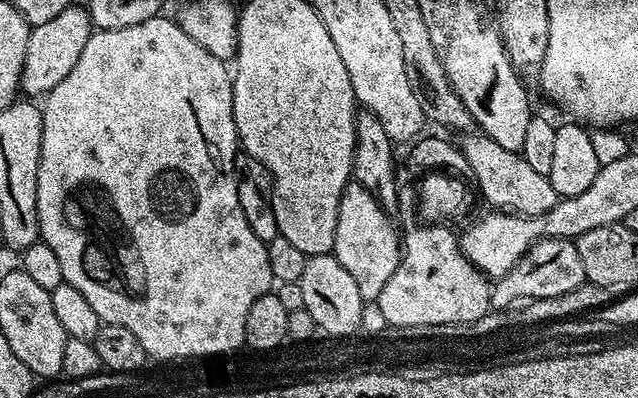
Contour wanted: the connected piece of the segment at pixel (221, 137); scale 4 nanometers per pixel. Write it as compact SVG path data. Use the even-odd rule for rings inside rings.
M162 18L140 21L140 25L128 25L124 29L95 30L88 45L84 45L84 53L80 53L80 61L76 61L72 73L68 73L60 85L45 92L46 103L41 104L42 140L36 181L38 233L41 242L56 253L62 281L84 293L88 305L96 309L103 324L124 325L124 329L131 331L136 341L144 345L151 360L226 357L245 344L248 309L270 291L274 274L272 265L268 265L266 244L252 233L244 209L240 209L239 176L234 175L234 154L239 154L240 144L234 120L231 72L226 72L227 64L223 60L212 57L212 53L185 35L173 18Z

